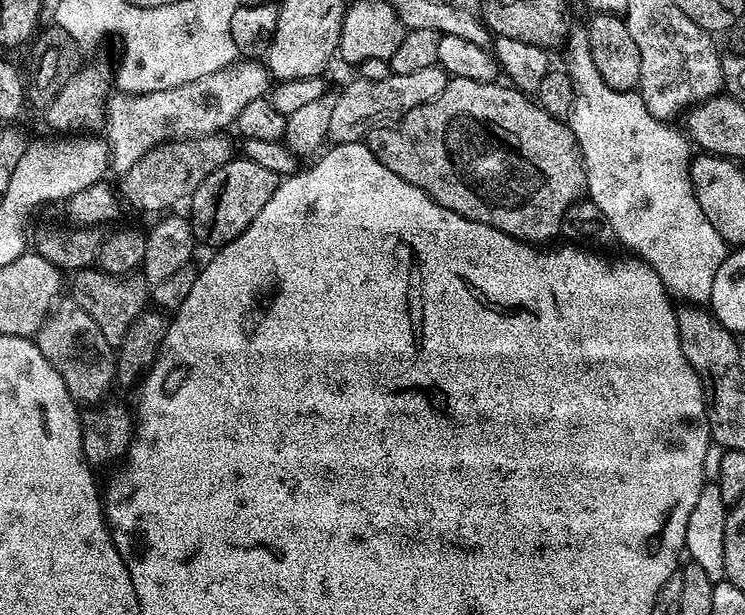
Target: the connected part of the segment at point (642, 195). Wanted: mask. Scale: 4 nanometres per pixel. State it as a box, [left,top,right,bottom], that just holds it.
[566,27,729,305]

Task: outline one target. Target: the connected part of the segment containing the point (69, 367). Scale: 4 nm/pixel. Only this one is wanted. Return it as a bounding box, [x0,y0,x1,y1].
[36,306,117,406]

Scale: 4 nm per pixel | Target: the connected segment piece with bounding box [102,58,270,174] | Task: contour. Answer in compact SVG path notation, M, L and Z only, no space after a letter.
M240 58L229 68L182 86L153 92L113 91L104 105L103 139L108 145L111 171L123 174L148 152L173 140L214 136L231 129L247 103L265 99L270 92L270 73L256 58Z

